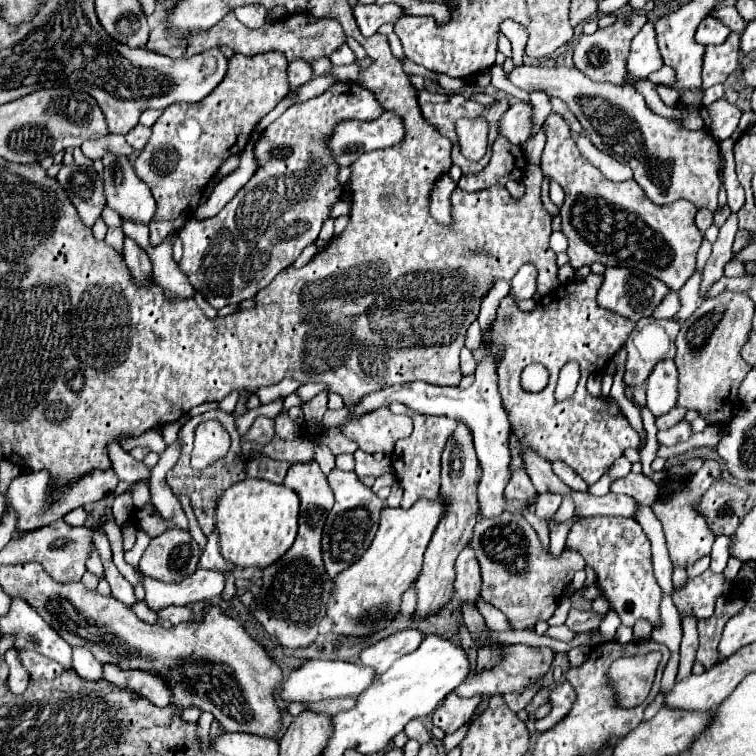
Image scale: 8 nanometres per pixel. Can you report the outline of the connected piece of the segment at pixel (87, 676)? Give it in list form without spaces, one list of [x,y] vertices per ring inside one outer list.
[[[73,648],[73,668],[83,680],[103,680],[103,664],[87,648]]]

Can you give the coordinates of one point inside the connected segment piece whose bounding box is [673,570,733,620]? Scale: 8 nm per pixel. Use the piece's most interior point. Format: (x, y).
(705, 589)

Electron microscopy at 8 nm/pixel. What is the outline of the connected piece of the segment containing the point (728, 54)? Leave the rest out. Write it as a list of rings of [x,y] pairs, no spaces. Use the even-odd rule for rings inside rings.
[[[729,34],[721,46],[707,46],[703,56],[703,88],[723,84],[739,66],[739,34]]]

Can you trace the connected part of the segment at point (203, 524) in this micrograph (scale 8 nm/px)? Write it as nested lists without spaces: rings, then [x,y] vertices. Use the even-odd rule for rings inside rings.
[[[211,410],[211,412],[205,412],[201,416],[193,416],[189,418],[189,422],[181,428],[179,432],[179,442],[181,442],[181,458],[179,462],[175,464],[173,470],[167,472],[167,484],[169,488],[173,490],[175,496],[189,496],[191,500],[191,508],[193,508],[193,514],[197,516],[197,522],[199,522],[199,528],[203,530],[205,536],[209,536],[215,528],[215,506],[217,506],[217,498],[219,494],[223,494],[231,484],[239,482],[245,478],[245,472],[247,472],[247,460],[241,456],[241,440],[239,440],[239,434],[237,434],[237,428],[235,428],[235,422],[233,422],[233,416],[223,412],[223,410]],[[205,420],[219,420],[221,426],[225,430],[229,430],[229,436],[231,436],[231,450],[225,458],[221,458],[219,462],[215,462],[213,466],[205,468],[205,470],[193,470],[189,466],[189,458],[191,458],[191,450],[193,450],[193,436],[195,436],[195,428],[199,422],[205,422]]]

